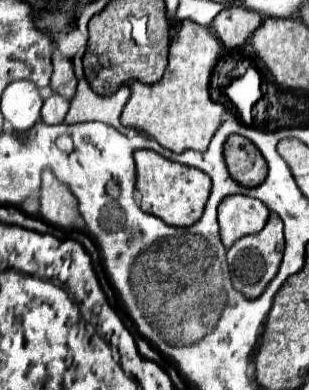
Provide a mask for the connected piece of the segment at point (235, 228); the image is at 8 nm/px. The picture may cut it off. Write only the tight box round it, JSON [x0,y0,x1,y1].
[217,196,269,248]

